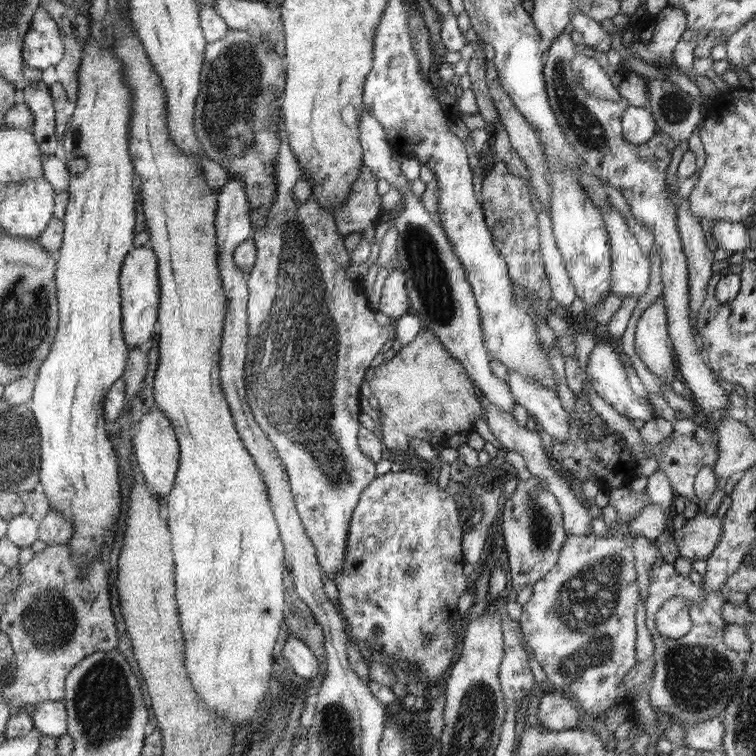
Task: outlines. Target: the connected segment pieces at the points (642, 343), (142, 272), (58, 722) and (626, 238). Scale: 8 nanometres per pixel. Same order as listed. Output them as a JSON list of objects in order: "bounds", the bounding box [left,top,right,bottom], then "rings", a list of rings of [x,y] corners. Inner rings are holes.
[{"bounds":[634,296,678,385],"rings":[[[662,296],[640,315],[634,344],[638,356],[658,376],[662,385],[672,384],[678,372]]]},{"bounds":[119,246,159,348],"rings":[[[149,246],[132,249],[123,264],[119,287],[123,288],[123,328],[129,348],[142,346],[154,334],[156,312],[159,312],[159,276],[156,276],[156,255]]]},{"bounds":[31,701,67,736],"rings":[[[65,701],[37,703],[31,712],[34,729],[44,736],[67,734],[67,707]]]},{"bounds":[600,204,650,298],"rings":[[[611,204],[609,208],[600,208],[600,213],[604,216],[607,232],[610,234],[612,244],[611,251],[611,292],[620,297],[632,296],[640,298],[640,294],[648,288],[650,282],[650,260],[644,256],[640,244],[624,220],[622,213],[616,210]]]}]

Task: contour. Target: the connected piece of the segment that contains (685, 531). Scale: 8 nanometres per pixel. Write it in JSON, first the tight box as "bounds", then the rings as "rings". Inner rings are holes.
{"bounds":[671,514,722,562],"rings":[[[697,514],[681,529],[671,532],[680,557],[695,562],[708,560],[722,536],[722,519],[715,514]]]}

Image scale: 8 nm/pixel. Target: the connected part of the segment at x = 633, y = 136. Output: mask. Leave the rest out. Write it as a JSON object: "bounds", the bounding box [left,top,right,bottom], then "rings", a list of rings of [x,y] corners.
{"bounds":[622,106,658,144],"rings":[[[628,106],[622,119],[623,135],[630,144],[646,144],[658,131],[649,109]]]}

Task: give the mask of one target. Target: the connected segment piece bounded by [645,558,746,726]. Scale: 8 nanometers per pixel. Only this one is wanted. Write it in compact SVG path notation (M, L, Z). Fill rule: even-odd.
M658 559L648 571L649 588L646 598L646 626L655 644L652 661L655 671L650 684L651 706L666 712L670 719L676 719L684 726L701 723L711 718L722 718L732 693L736 692L740 680L744 678L746 658L725 645L723 634L726 623L722 620L724 600L722 590L706 593L702 586L694 584L690 578L680 576L672 564ZM680 596L693 602L690 606L691 629L683 640L668 640L656 628L656 612L664 602Z

